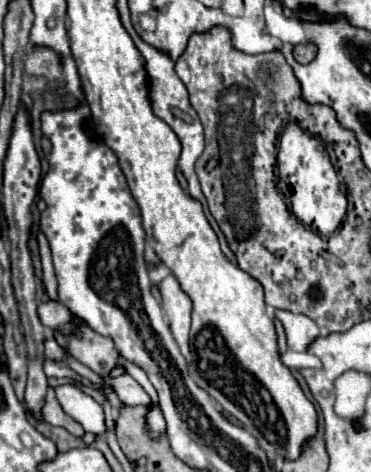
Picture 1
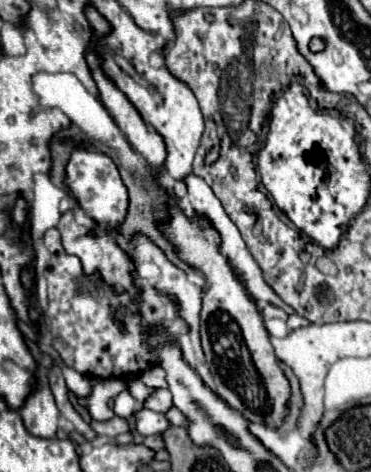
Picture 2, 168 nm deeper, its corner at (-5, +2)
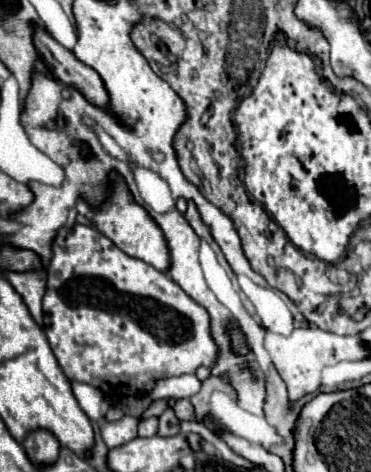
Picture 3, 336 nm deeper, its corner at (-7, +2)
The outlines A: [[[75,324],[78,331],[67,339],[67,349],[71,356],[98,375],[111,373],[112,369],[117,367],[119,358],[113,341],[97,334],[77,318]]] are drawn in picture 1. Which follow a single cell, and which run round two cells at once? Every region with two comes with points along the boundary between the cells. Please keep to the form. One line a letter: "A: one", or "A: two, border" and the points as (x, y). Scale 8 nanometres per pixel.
A: one

